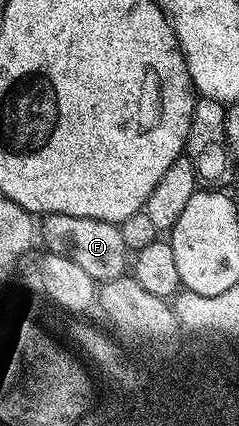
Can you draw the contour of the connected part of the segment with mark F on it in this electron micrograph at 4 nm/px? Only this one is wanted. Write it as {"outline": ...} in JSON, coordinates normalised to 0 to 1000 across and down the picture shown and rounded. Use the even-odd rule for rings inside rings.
{"outline":[[[209,500],[176,519],[176,575],[218,601],[293,608],[293,617],[343,627],[343,636],[360,636],[360,646],[377,646],[406,664],[494,655],[523,648],[544,631],[544,587],[527,580],[510,542],[481,519]]]}

